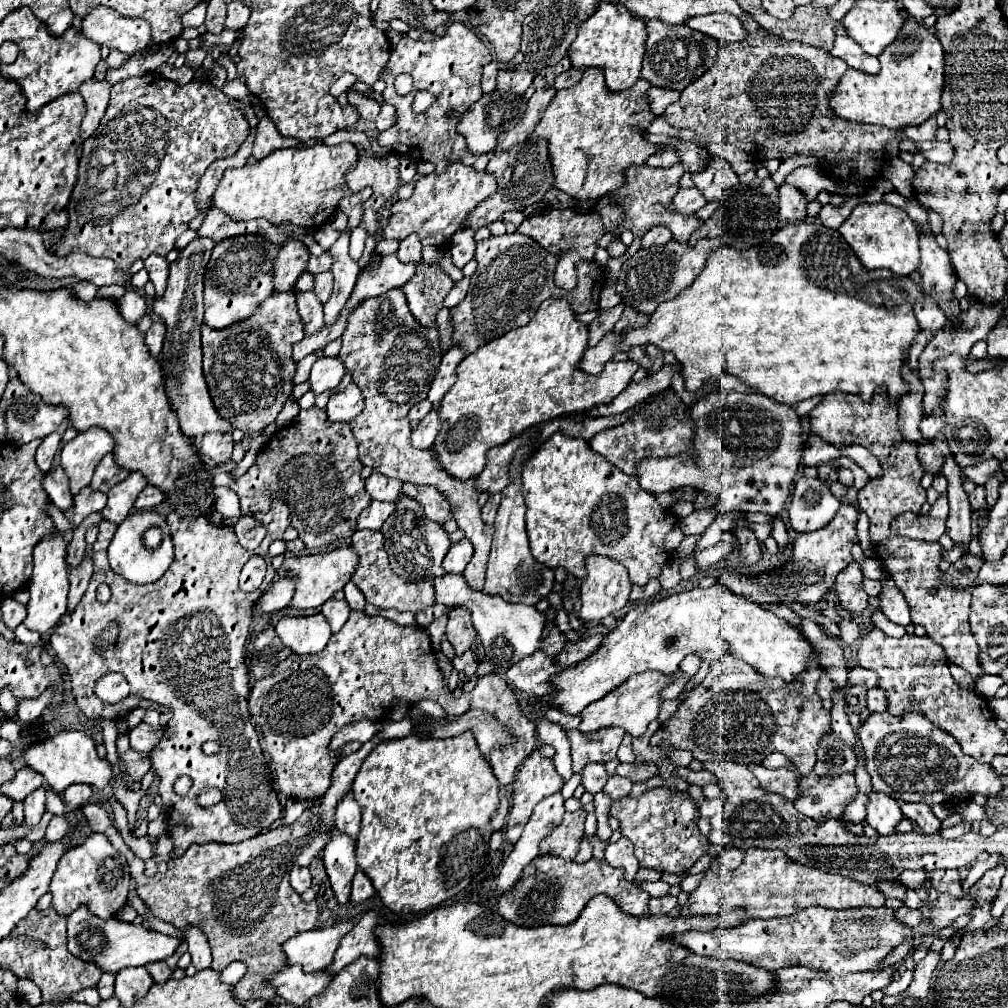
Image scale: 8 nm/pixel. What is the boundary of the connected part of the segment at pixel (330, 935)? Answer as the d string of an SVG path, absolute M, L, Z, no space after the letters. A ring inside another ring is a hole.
M338 922L332 928L296 934L282 944L288 966L302 966L304 972L326 970L332 964L340 940L354 928L354 922Z

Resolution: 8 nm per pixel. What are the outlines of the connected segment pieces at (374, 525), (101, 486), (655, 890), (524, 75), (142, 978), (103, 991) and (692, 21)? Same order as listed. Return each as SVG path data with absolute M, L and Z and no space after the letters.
M372 500L372 504L358 516L358 530L370 528L370 530L380 530L386 518L396 510L396 502L378 502Z
M106 454L106 456L100 460L100 464L96 466L96 472L94 472L94 478L92 478L92 482L90 482L90 488L106 494L112 486L116 486L116 484L120 484L122 480L126 480L128 474L130 474L130 472L126 472L126 470L122 470L122 468L116 466L112 454Z
M658 880L658 882L642 882L640 888L644 892L648 892L650 896L666 896L668 890L670 890L670 886L666 882L662 882L662 880Z
M500 70L498 72L498 88L512 94L524 94L533 80L534 74L528 70Z
M142 966L134 970L122 970L122 974L116 974L116 998L120 998L124 1006L132 1006L146 996L152 984L152 976Z
M102 974L98 982L98 992L100 992L100 998L104 1000L114 994L114 974Z
M706 14L706 16L692 16L686 20L686 26L692 30L698 30L702 34L708 34L720 42L740 42L746 38L746 32L742 30L742 24L732 14Z

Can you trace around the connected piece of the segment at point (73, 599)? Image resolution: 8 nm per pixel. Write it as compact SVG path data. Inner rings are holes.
M92 545L86 547L87 559L84 560L84 566L78 566L78 570L70 572L70 592L68 592L68 612L74 612L78 602L82 600L88 582L93 575Z

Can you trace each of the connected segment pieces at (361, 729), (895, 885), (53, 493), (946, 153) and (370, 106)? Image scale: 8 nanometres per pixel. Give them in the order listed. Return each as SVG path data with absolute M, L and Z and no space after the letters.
M362 720L362 722L354 722L350 726L344 726L342 730L338 730L338 734L332 738L330 742L330 752L334 756L338 756L340 748L346 744L346 742L368 742L376 732L380 730L380 724L378 722L370 722L370 720Z
M896 880L894 882L881 882L880 890L887 898L896 898L898 900L902 900L907 892L907 888Z
M54 466L50 472L46 472L44 482L42 482L48 498L60 508L68 510L72 508L72 494L68 490L68 476L62 470L62 466Z
M932 140L932 142L916 142L916 150L926 160L936 162L936 164L946 164L952 158L952 150L950 150L950 144L948 142L938 142L938 140Z
M352 88L346 90L346 96L348 96L348 102L358 110L358 114L364 118L364 120L376 120L378 112L380 112L380 104L372 98L366 98L364 94L360 92L354 92Z

